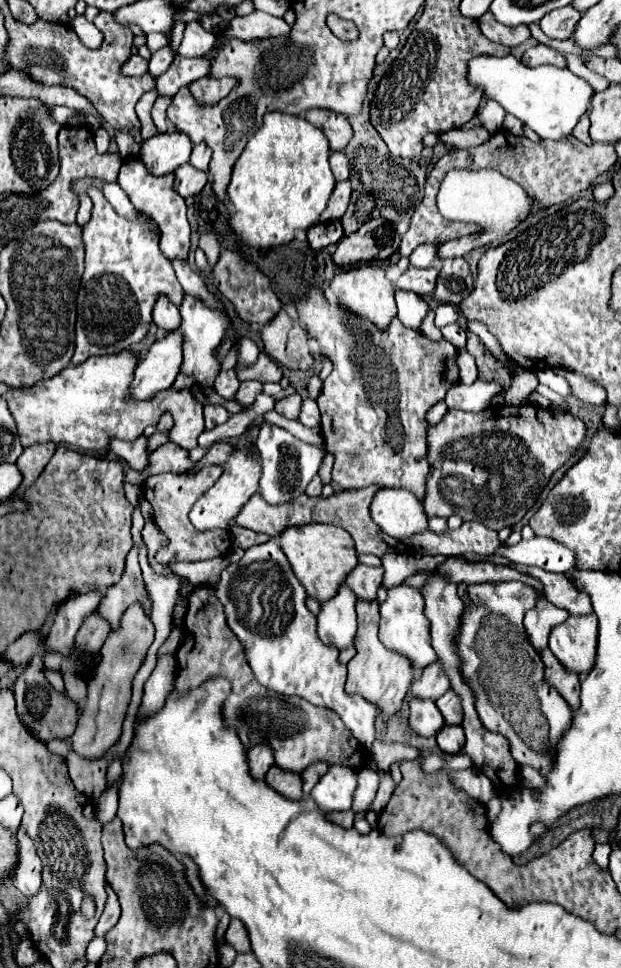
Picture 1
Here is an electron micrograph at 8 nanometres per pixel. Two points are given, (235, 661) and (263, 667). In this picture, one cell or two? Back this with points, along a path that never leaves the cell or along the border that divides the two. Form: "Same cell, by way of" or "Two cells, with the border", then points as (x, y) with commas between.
Two cells, with the border (223, 608), (228, 627), (232, 629), (240, 643), (244, 646), (245, 656), (252, 668), (256, 681), (276, 693), (303, 697), (307, 701)

